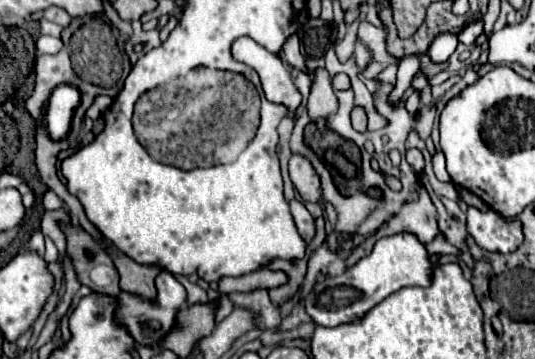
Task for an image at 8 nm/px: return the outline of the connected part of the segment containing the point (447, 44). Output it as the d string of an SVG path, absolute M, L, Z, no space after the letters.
M441 34L441 36L437 36L437 38L431 42L427 54L429 54L429 58L431 58L433 64L443 64L443 62L447 62L449 56L455 52L457 44L459 44L459 40L457 40L455 34Z

